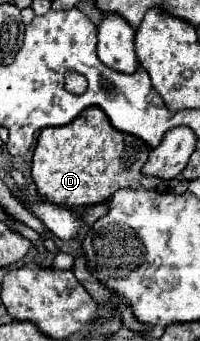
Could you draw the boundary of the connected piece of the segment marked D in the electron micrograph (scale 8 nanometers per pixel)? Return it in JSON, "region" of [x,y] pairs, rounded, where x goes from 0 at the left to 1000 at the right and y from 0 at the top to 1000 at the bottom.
{"region":[[[435,314],[365,361],[325,372],[235,372],[205,384],[175,443],[155,513],[205,578],[315,607],[435,607],[525,595],[585,554],[775,554],[835,531],[705,507],[745,460],[715,408],[585,384],[525,343],[515,320]]]}

